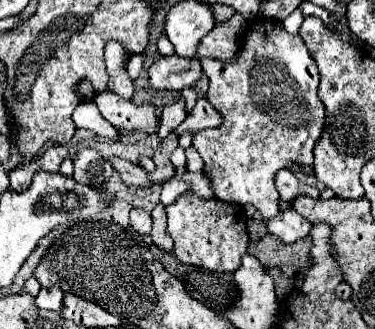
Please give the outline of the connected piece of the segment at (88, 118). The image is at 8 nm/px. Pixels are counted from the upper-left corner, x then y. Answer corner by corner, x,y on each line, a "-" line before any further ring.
93,101
79,104
73,112
72,119
77,128
90,130
98,136
112,140
119,137
119,131
104,120

